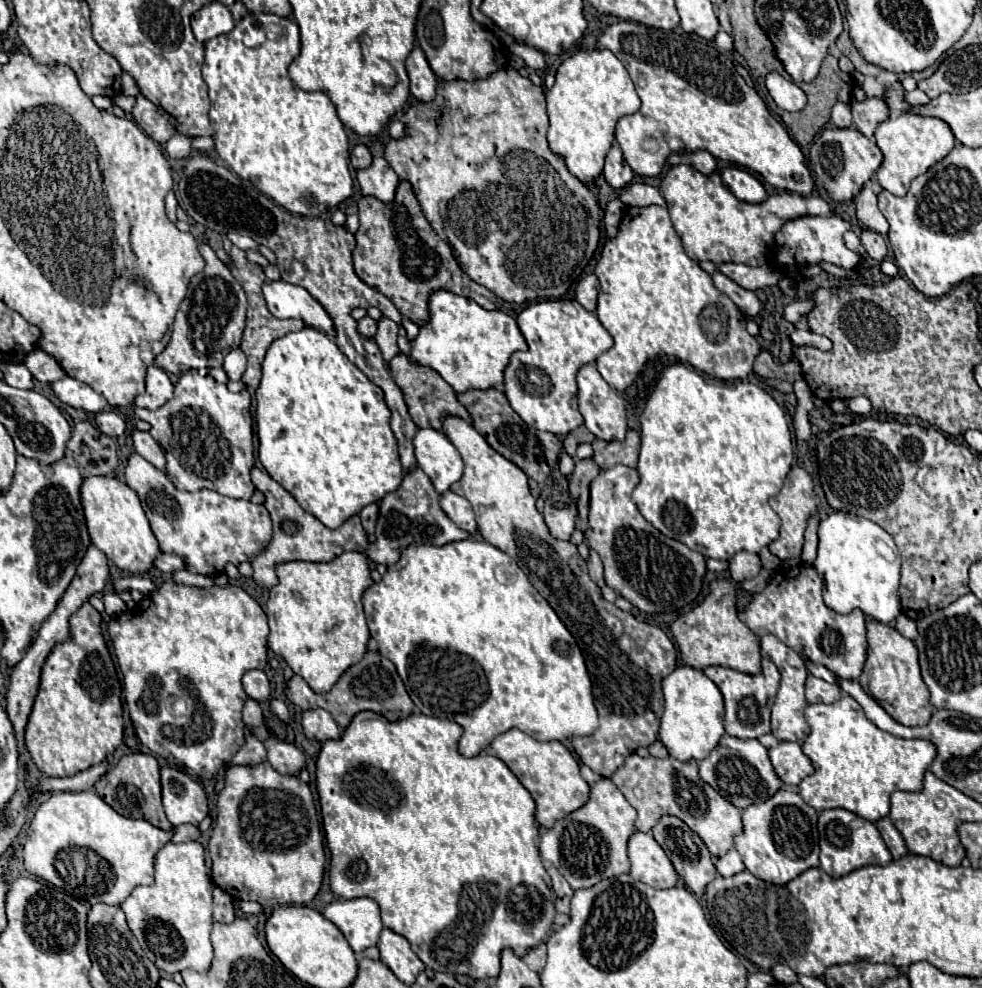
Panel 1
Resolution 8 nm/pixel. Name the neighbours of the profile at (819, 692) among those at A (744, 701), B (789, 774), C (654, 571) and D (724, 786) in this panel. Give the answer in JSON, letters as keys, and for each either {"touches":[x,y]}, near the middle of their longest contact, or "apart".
{"A":"apart","B":"apart","C":"apart","D":"apart"}

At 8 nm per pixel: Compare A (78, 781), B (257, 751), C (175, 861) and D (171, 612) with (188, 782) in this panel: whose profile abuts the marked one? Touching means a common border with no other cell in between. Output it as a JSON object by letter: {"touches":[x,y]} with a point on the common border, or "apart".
{"A":"apart","B":"apart","C":"apart","D":{"touches":[184,771]}}

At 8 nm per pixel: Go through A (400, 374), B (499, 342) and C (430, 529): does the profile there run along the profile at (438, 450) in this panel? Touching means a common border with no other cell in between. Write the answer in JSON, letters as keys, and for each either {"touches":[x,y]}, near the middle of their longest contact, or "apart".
{"A":{"touches":[430,427]},"B":"apart","C":{"touches":[429,479]}}

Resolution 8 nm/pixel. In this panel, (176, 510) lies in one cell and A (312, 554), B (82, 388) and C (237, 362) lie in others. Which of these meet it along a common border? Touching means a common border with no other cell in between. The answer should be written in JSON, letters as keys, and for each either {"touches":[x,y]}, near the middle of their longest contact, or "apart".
{"A":{"touches":[271,534]},"B":"apart","C":"apart"}

